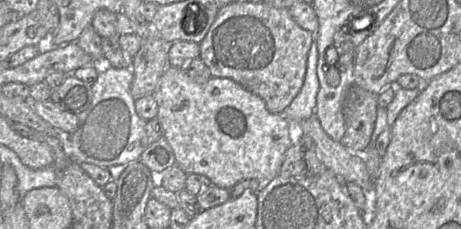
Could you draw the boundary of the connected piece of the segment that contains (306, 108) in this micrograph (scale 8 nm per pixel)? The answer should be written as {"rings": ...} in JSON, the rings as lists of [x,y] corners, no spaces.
{"rings":[[[316,36],[308,54],[307,69],[301,90],[284,110],[283,116],[289,123],[291,144],[296,144],[297,135],[303,135],[301,122],[315,115],[317,94],[320,84],[317,76],[318,49]]]}

